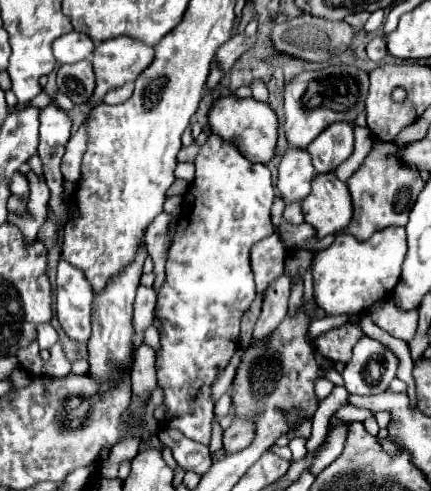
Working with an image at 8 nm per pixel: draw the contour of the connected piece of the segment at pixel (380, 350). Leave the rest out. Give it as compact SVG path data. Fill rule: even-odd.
M360 337L352 349L352 359L346 363L342 377L348 393L378 395L386 393L396 377L398 357L380 341Z

